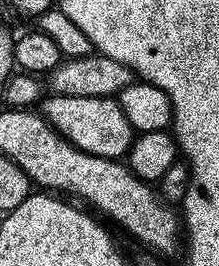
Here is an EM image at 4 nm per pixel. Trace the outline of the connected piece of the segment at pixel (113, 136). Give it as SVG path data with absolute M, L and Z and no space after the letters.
M50 95L41 104L42 115L71 145L82 150L83 153L93 154L95 157L109 157L120 159L124 157L131 148L135 131L129 126L128 119L125 118L124 111L121 110L118 101L114 97L102 96L101 98L76 98L72 95Z

